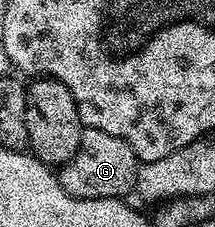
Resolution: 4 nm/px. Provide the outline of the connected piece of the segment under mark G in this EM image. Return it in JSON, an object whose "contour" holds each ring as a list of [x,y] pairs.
{"contour":[[[83,127],[79,149],[71,160],[57,169],[56,175],[60,186],[76,198],[117,200],[129,197],[129,192],[135,191],[139,167],[138,155],[124,138],[116,138],[116,134],[108,134],[104,130]]]}

